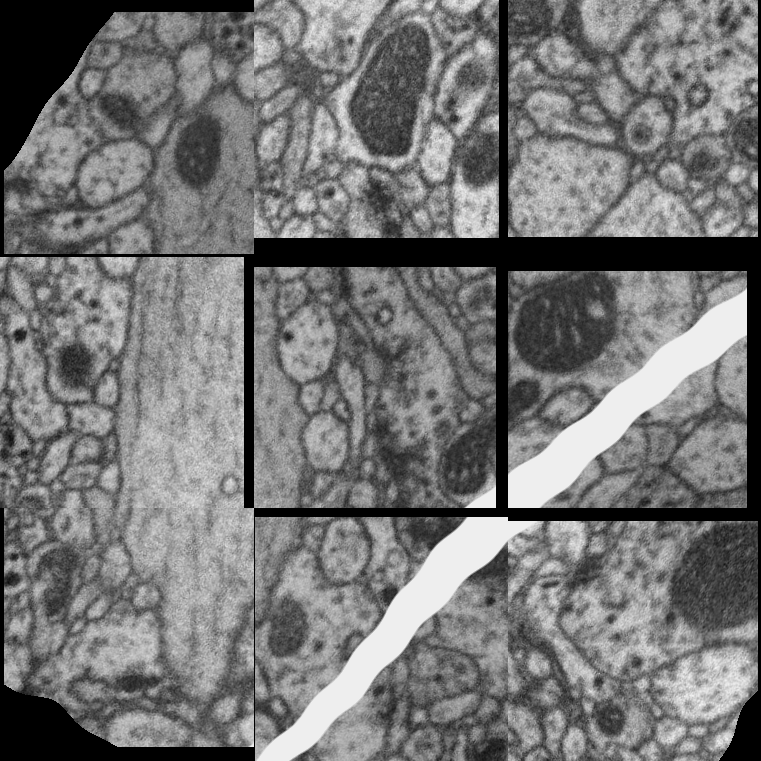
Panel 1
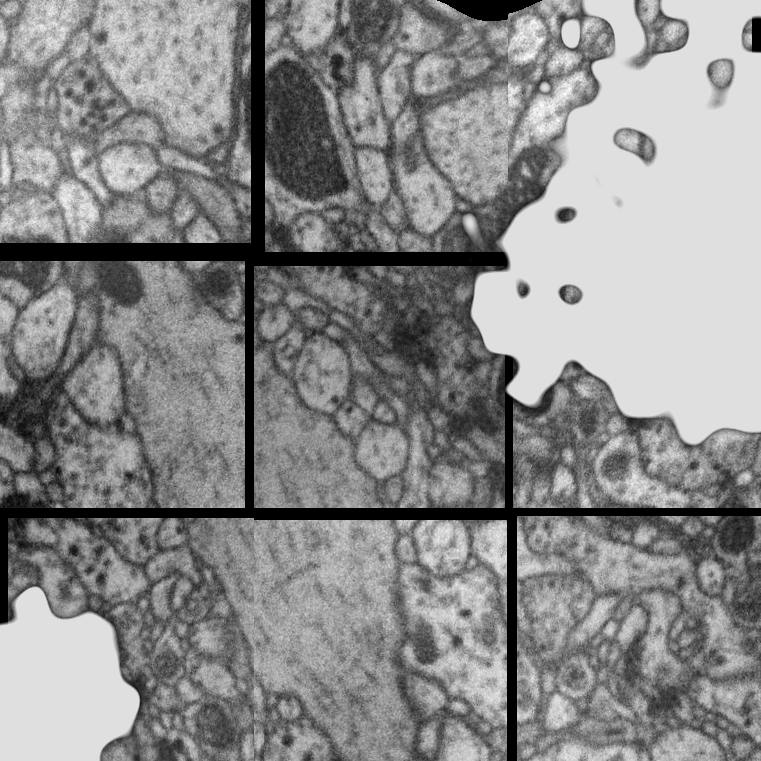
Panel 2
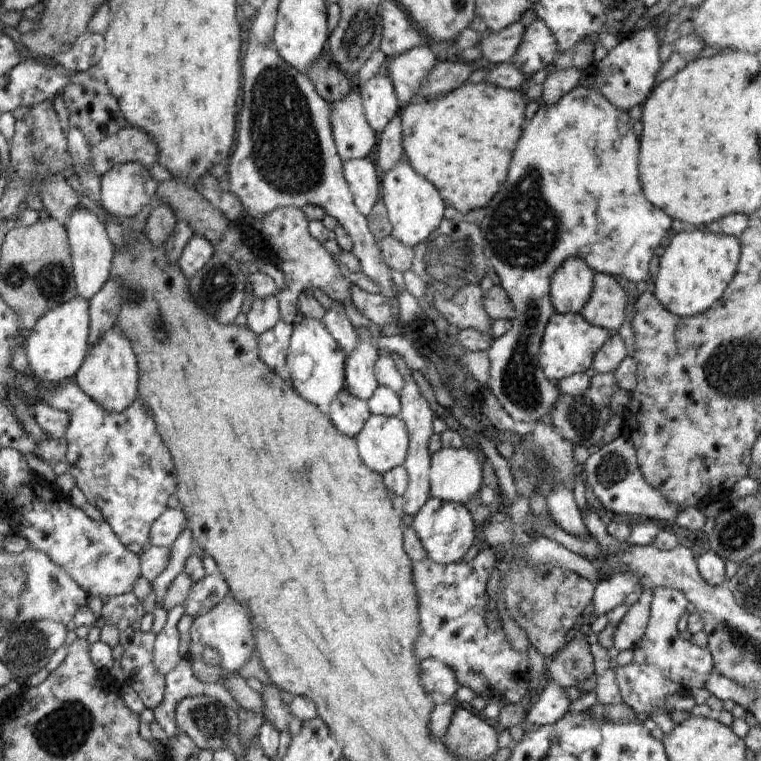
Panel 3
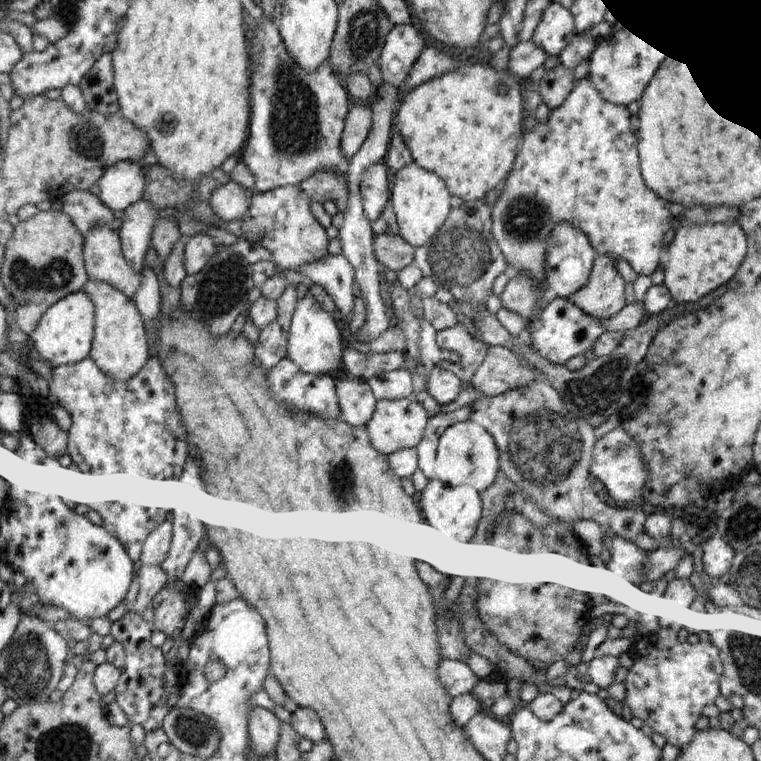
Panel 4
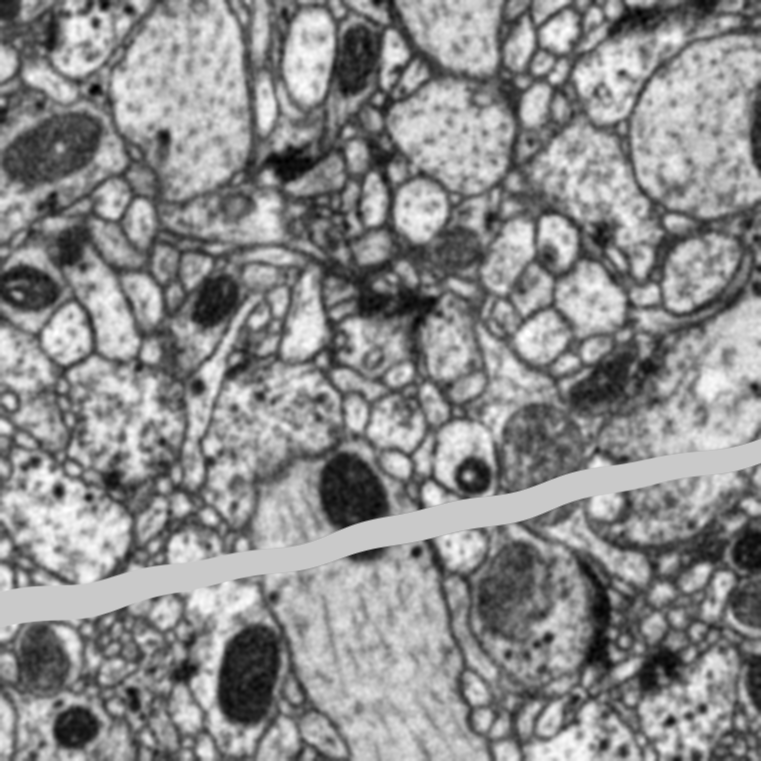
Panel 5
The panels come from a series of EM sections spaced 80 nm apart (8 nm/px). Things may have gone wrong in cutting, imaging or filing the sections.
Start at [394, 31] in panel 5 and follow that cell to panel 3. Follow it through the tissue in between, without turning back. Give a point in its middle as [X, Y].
[407, 72]

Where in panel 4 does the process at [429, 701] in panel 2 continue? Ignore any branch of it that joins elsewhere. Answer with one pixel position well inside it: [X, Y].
[458, 679]

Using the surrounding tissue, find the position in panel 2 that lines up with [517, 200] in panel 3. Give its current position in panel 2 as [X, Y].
[511, 187]

